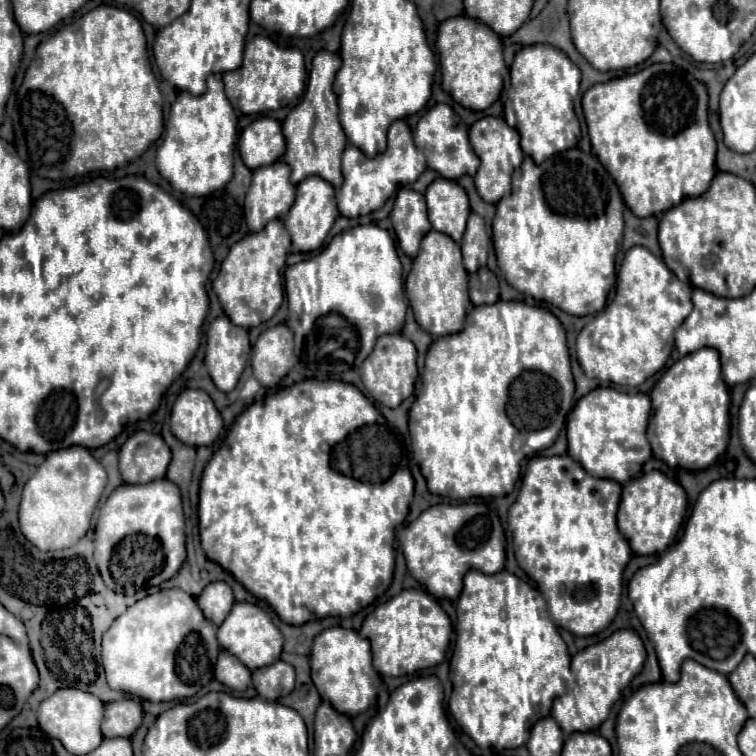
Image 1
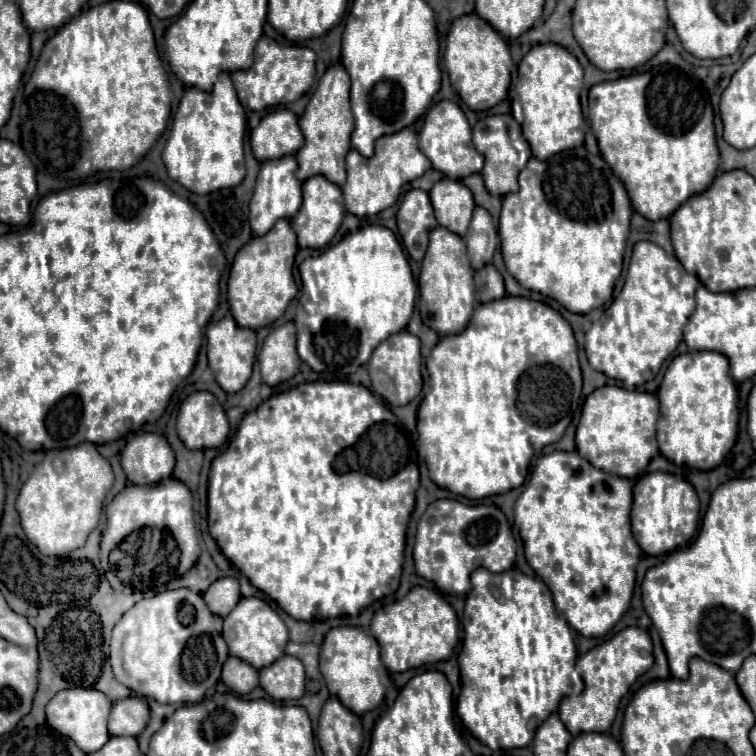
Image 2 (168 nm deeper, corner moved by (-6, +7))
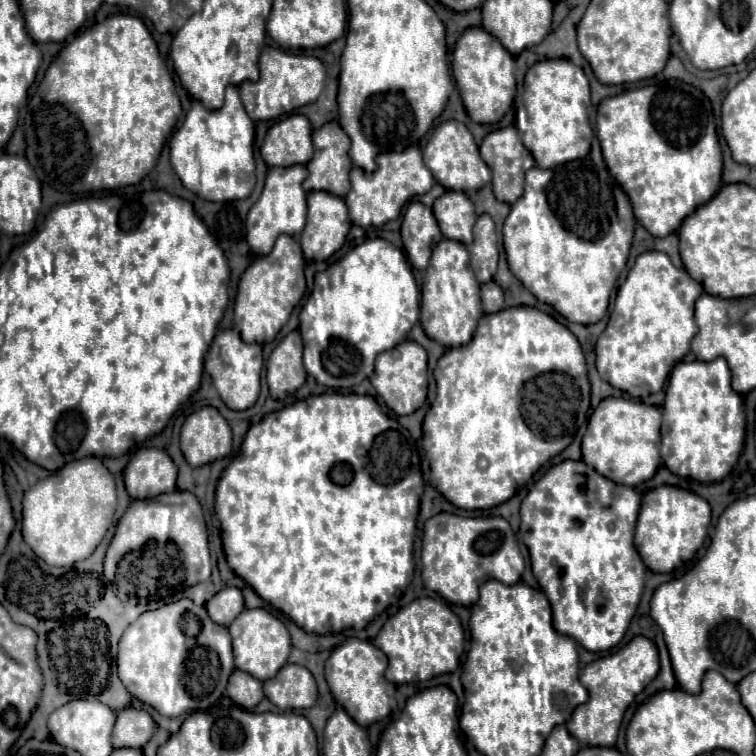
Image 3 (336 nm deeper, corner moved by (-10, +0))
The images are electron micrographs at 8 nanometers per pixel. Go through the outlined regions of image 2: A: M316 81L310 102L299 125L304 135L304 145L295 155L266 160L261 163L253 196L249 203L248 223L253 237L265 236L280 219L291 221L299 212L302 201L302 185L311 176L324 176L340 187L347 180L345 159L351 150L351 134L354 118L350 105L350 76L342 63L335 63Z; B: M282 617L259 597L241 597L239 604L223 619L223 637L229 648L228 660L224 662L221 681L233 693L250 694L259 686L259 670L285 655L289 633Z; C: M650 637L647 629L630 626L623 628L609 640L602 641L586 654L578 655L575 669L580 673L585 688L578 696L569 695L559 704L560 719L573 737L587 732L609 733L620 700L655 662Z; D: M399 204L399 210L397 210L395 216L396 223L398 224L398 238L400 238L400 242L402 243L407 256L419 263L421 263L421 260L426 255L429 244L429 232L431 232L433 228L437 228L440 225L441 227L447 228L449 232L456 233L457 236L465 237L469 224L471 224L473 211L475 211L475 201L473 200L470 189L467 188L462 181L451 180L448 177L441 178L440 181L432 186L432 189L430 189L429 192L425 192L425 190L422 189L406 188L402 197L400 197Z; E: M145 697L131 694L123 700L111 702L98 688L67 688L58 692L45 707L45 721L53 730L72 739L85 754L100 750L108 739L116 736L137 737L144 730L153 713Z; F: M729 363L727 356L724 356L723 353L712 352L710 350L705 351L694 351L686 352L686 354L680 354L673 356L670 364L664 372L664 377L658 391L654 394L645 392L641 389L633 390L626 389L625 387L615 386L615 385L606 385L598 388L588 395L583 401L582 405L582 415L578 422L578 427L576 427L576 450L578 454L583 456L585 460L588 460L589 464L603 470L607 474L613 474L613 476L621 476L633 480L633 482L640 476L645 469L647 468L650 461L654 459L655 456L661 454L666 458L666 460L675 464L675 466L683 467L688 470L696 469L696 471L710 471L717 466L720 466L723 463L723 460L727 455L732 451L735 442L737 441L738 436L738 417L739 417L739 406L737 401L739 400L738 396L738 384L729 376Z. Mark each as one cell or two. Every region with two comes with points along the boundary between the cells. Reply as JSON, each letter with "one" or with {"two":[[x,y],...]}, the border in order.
{"A":{"two":[[295,155],[296,170],[294,174],[302,183]]},"B":{"two":[[229,656],[239,657],[258,670]]},"C":"one","D":{"two":[[429,192],[428,197],[432,211],[435,220],[439,224]]},"E":{"two":[[113,702],[106,723],[106,729],[110,737]]},"F":{"two":[[655,392],[658,401],[656,443],[659,453]]}}

